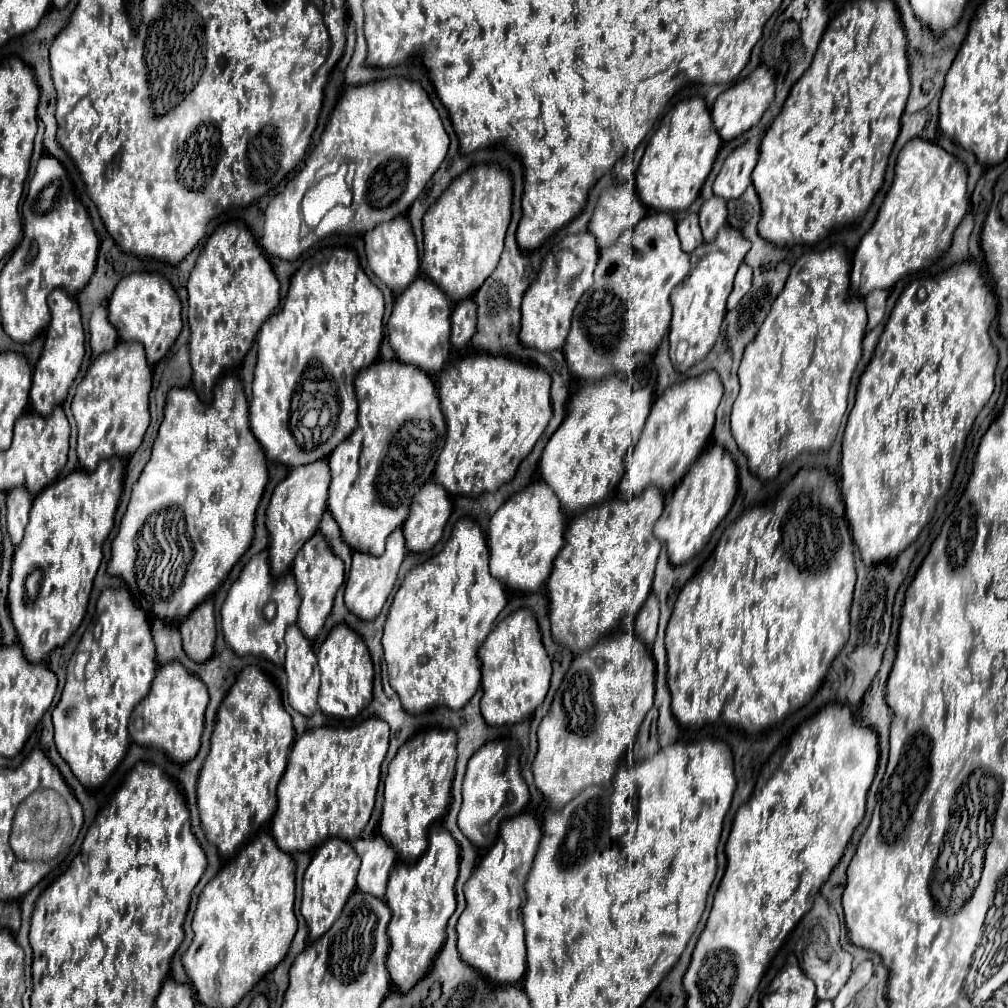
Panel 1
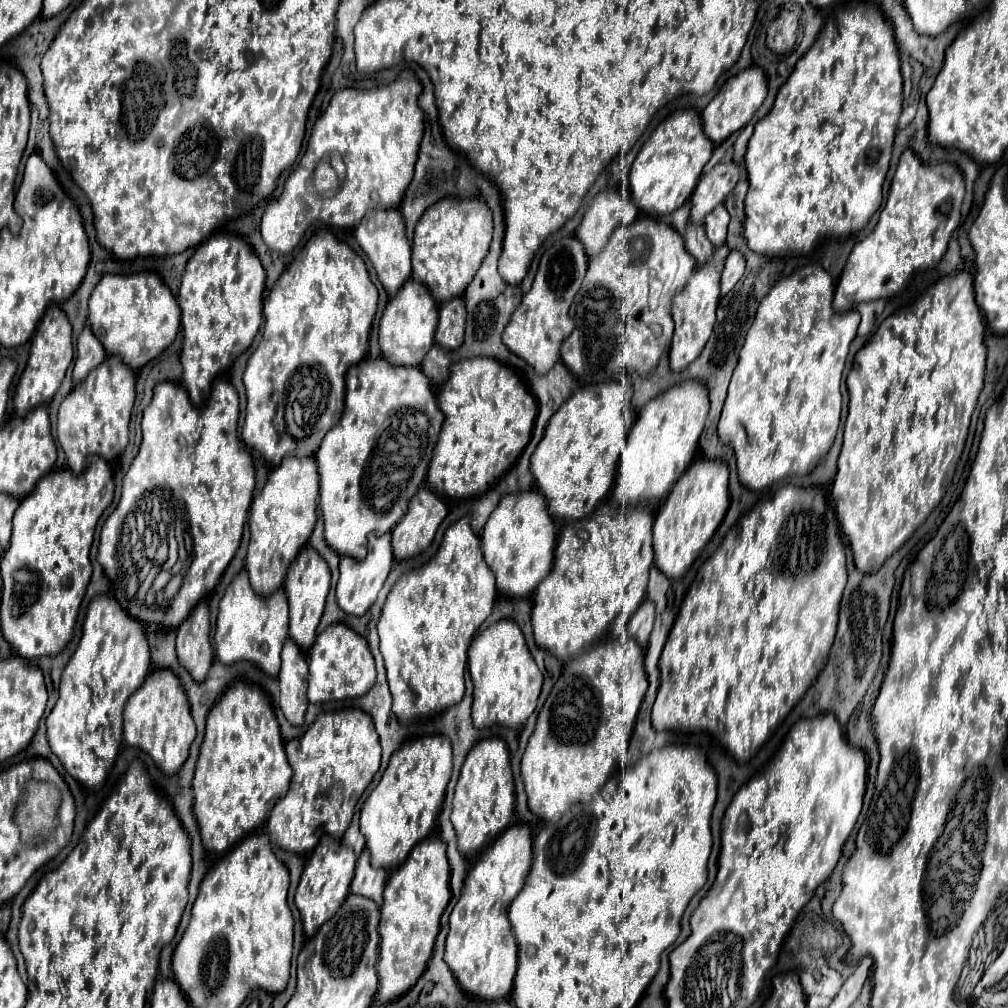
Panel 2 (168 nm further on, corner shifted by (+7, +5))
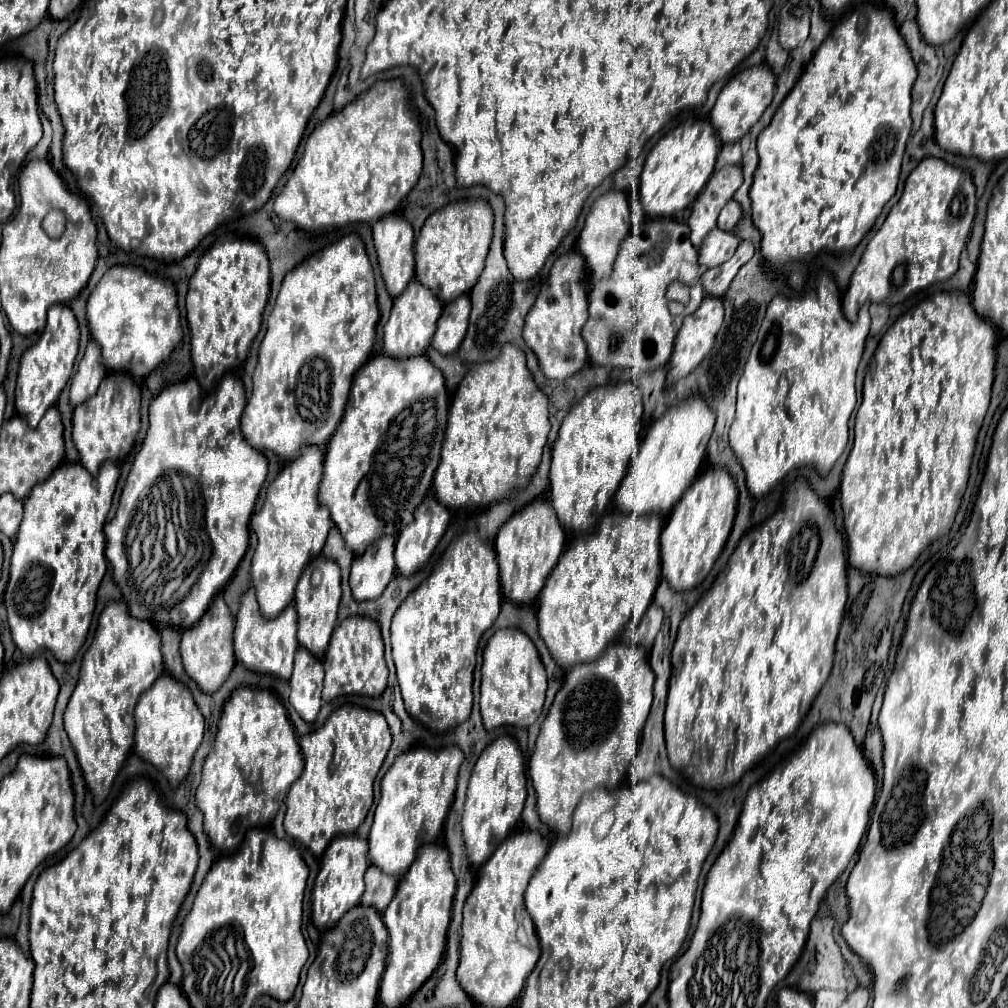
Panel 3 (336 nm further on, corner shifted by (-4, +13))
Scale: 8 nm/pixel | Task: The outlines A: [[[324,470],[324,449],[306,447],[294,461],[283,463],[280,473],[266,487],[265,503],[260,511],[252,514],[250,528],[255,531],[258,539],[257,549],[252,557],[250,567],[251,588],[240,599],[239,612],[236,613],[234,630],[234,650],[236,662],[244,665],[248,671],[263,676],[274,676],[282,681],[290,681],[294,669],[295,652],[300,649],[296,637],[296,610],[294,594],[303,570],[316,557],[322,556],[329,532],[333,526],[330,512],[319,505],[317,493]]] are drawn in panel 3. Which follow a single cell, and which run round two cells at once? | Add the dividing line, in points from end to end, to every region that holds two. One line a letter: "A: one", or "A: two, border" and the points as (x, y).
A: two, border (251, 588), (253, 589), (259, 614), (264, 619), (276, 616), (289, 604), (293, 604)

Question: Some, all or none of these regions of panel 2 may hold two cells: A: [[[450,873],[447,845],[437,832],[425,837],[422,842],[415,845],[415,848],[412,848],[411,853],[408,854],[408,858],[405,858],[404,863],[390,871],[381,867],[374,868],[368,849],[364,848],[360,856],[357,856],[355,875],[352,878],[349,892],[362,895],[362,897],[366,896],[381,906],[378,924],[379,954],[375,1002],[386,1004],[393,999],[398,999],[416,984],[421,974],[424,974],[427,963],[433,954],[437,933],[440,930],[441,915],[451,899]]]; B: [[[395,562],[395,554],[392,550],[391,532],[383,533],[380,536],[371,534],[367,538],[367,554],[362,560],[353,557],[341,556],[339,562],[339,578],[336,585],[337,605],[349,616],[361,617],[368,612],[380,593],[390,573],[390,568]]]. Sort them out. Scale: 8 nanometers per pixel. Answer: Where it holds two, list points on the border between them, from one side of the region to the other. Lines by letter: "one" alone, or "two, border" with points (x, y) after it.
A: two, border (390, 871), (385, 880), (381, 906)
B: one

